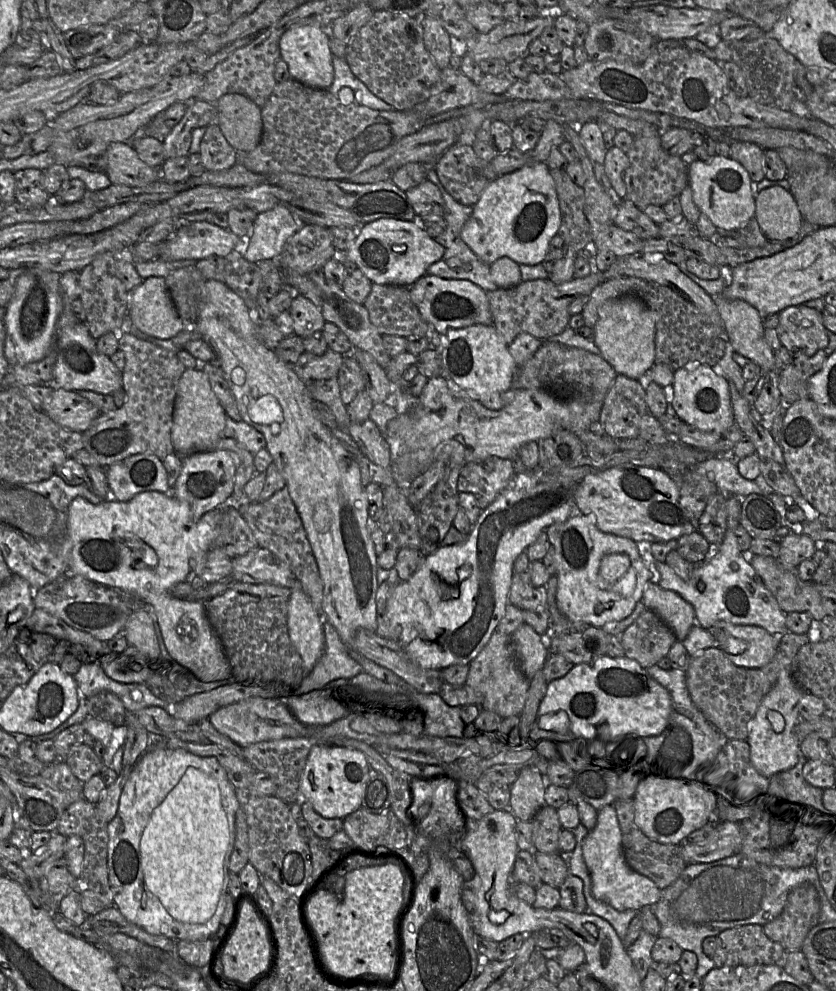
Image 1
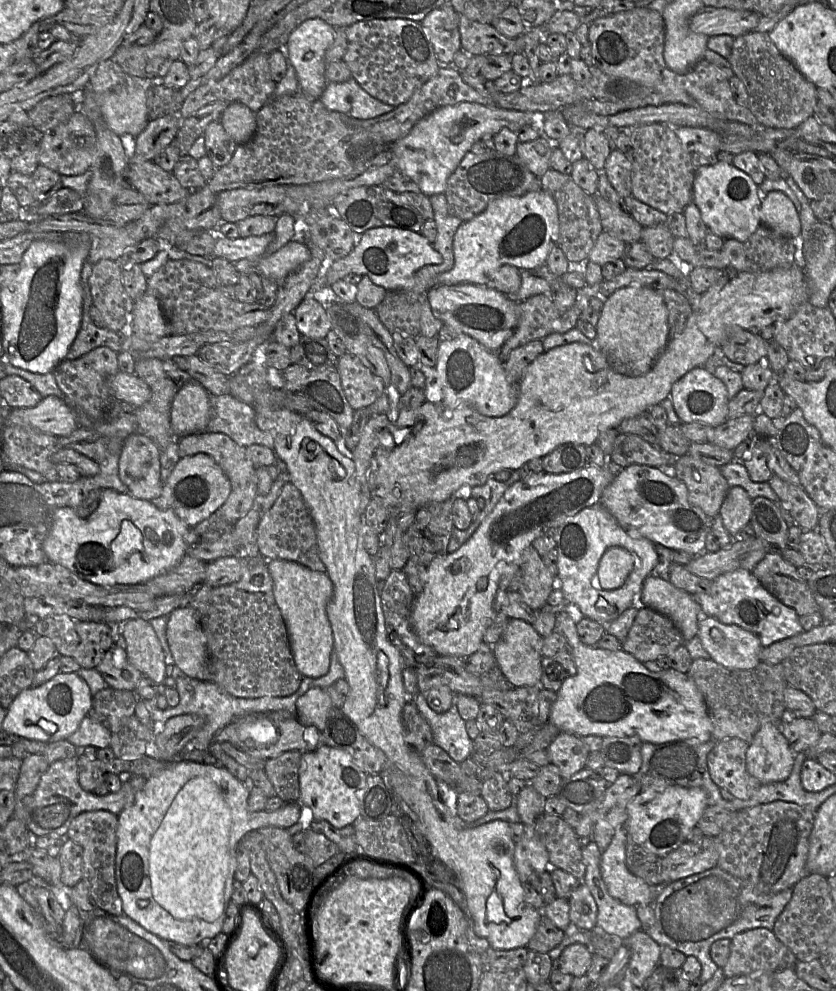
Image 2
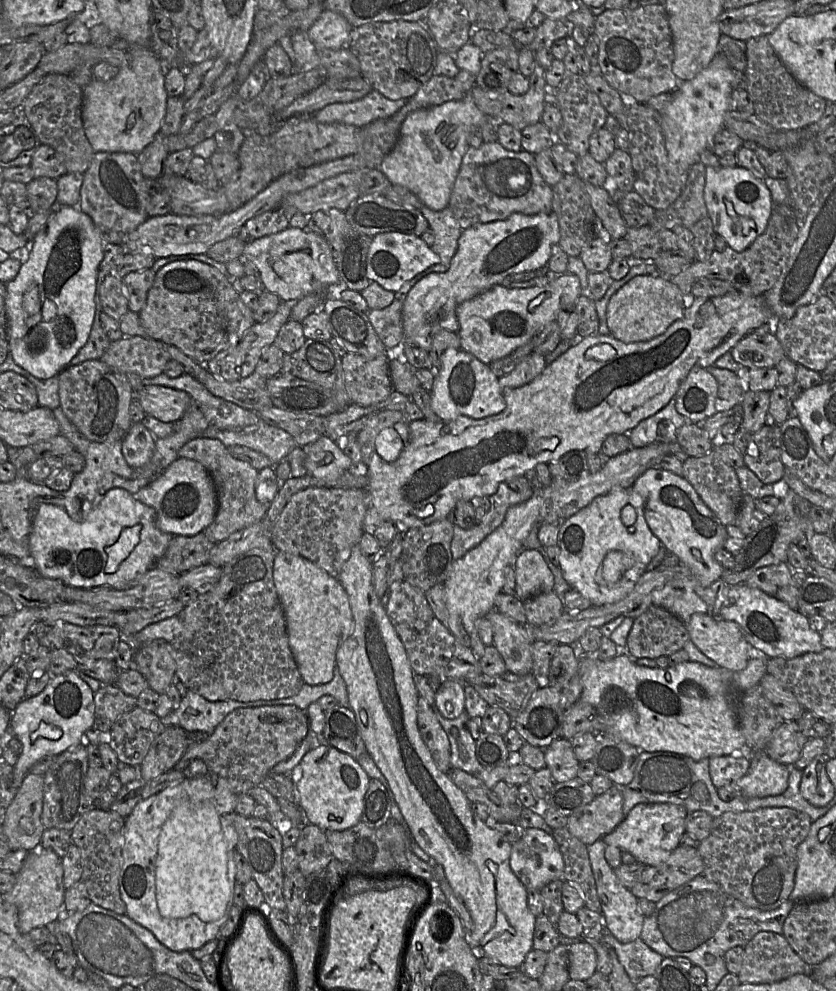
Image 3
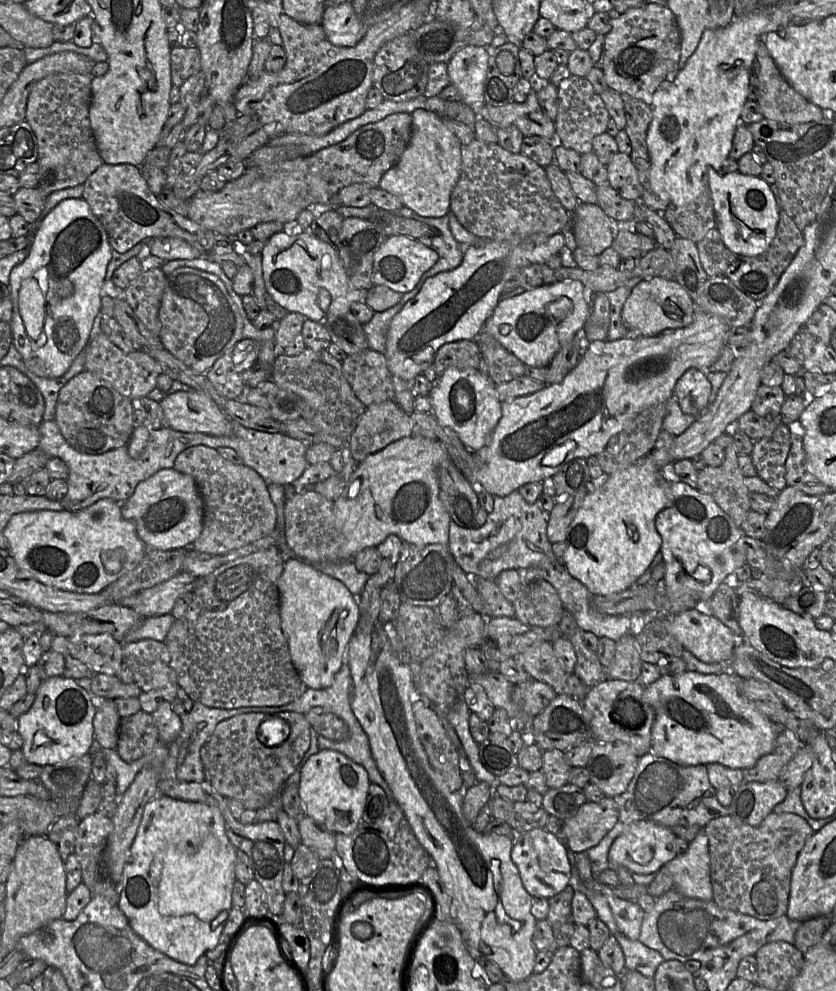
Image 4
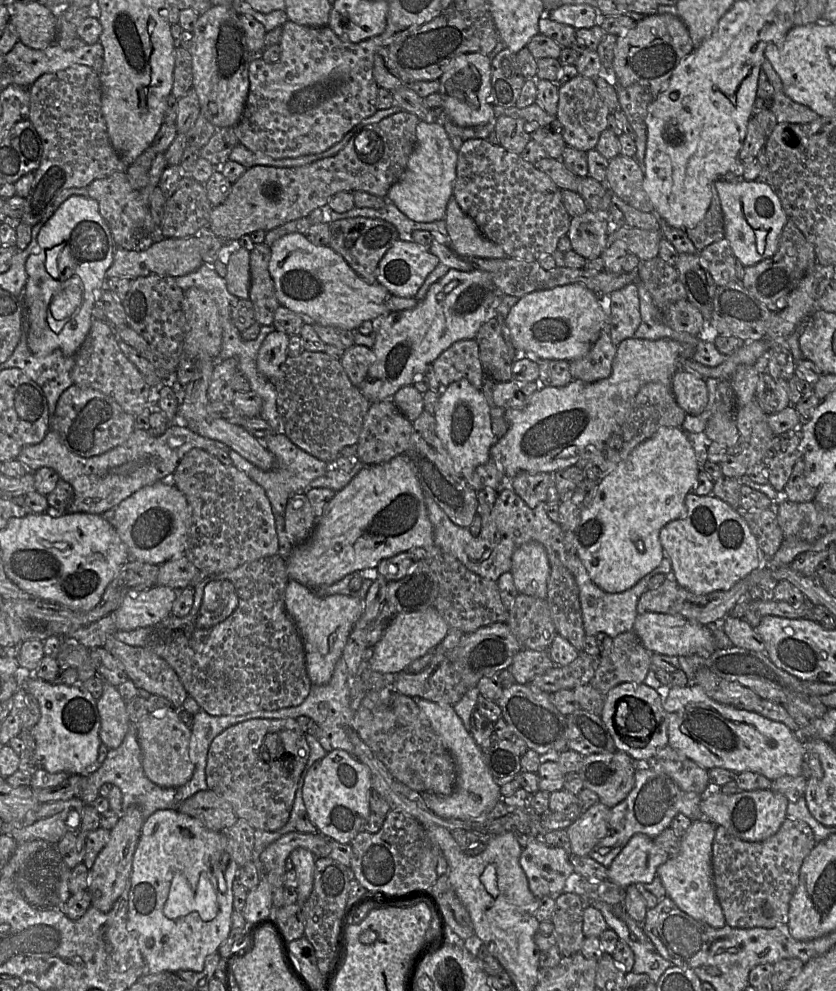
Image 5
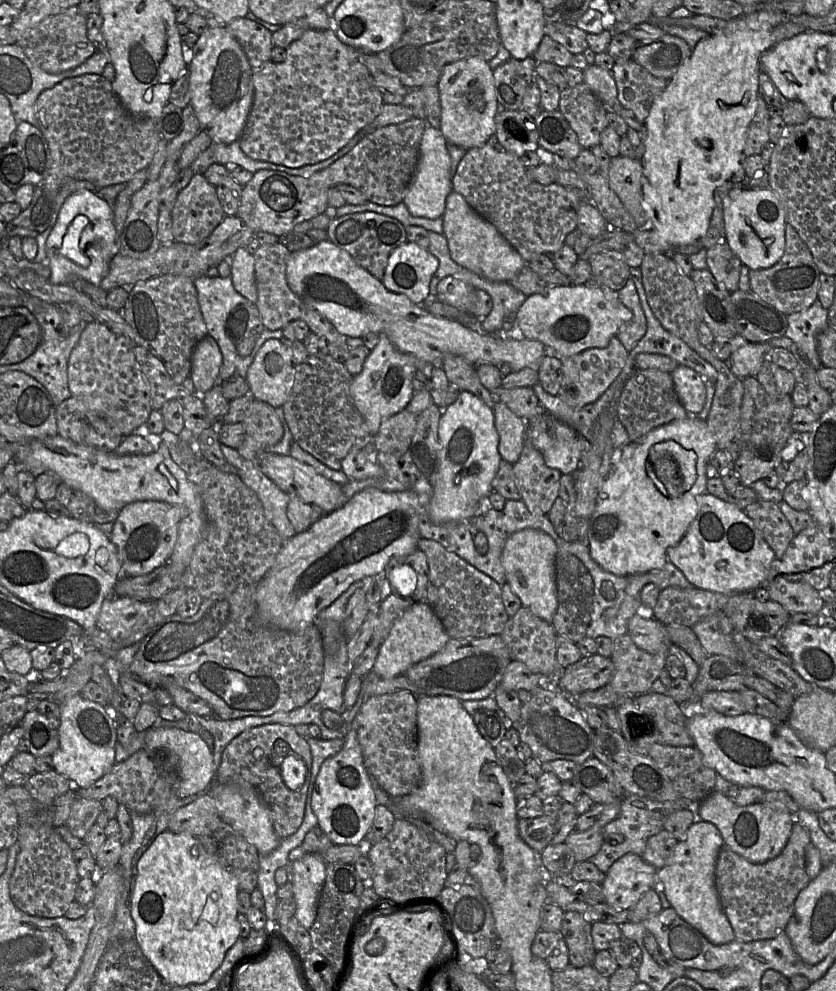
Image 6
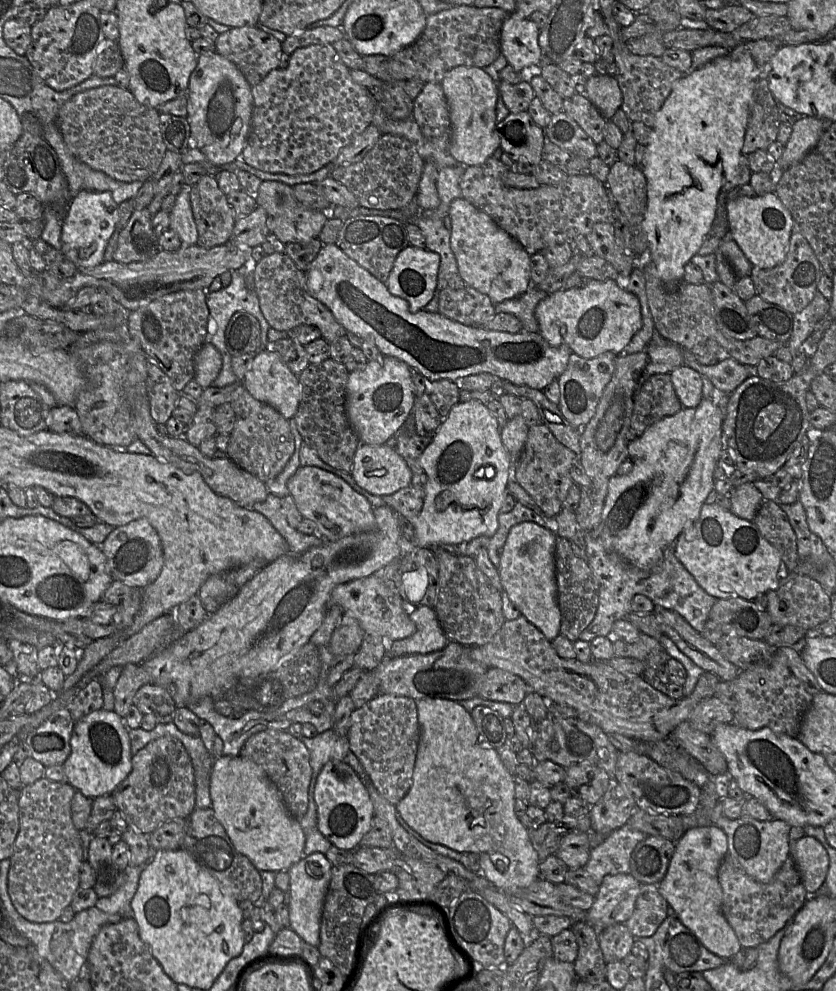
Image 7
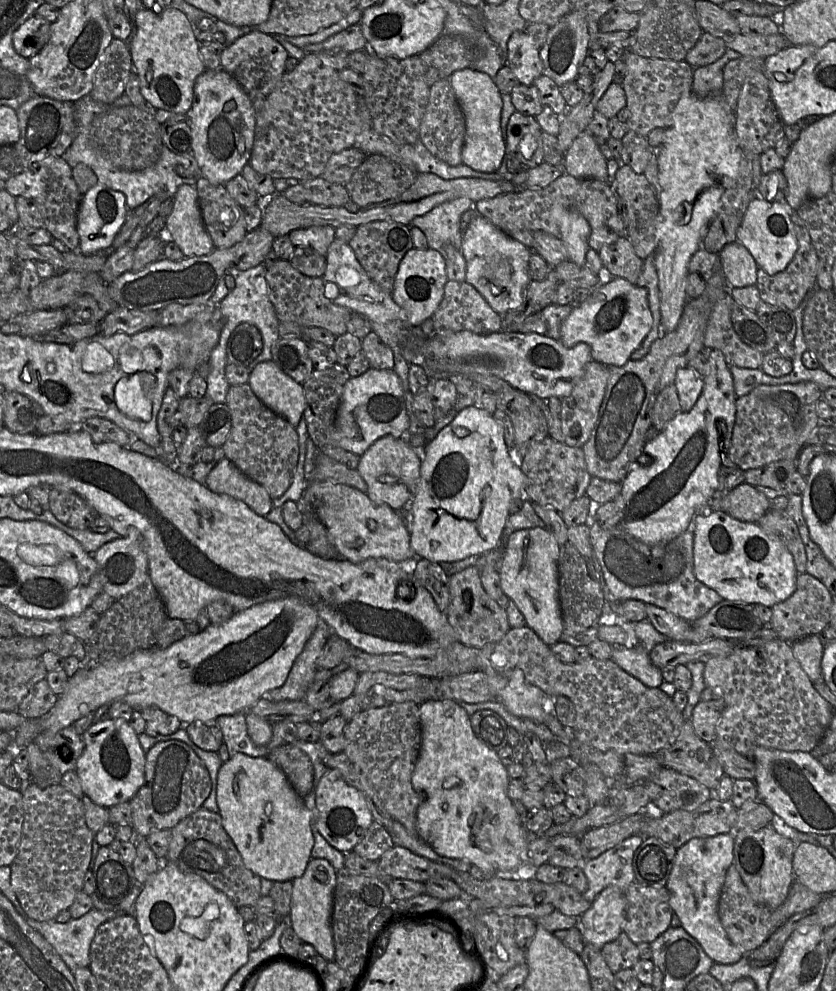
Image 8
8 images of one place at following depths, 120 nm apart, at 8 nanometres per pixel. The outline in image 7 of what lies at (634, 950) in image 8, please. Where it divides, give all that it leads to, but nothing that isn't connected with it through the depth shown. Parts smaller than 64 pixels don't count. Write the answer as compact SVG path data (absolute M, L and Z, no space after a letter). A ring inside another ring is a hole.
M624 923L598 930L599 945L606 963L622 961L631 953L635 937Z

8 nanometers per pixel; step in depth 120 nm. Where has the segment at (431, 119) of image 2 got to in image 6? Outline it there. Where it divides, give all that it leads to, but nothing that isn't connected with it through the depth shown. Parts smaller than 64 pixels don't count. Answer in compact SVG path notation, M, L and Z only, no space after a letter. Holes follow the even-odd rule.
M426 125L420 143L419 161L403 199L403 203L415 217L437 219L444 215L447 197L453 191L447 142L439 128Z

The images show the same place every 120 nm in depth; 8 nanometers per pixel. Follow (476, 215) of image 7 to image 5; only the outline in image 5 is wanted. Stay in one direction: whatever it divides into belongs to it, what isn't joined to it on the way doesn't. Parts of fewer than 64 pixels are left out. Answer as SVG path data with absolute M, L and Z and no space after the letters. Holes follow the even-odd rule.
M452 196L444 220L453 251L461 257L505 258L504 250L485 238L475 222L463 212Z

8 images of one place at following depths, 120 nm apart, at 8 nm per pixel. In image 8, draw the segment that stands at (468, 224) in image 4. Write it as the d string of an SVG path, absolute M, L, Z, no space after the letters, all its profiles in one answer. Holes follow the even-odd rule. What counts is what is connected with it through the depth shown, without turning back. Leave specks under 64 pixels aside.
M564 173L548 186L538 189L503 193L493 198L481 199L474 203L474 209L507 236L533 249L533 234L544 231L559 237L561 219L566 213L580 213L590 225L588 243L599 251L604 245L627 237L627 229L618 216L615 196L607 182L592 178L577 178Z

